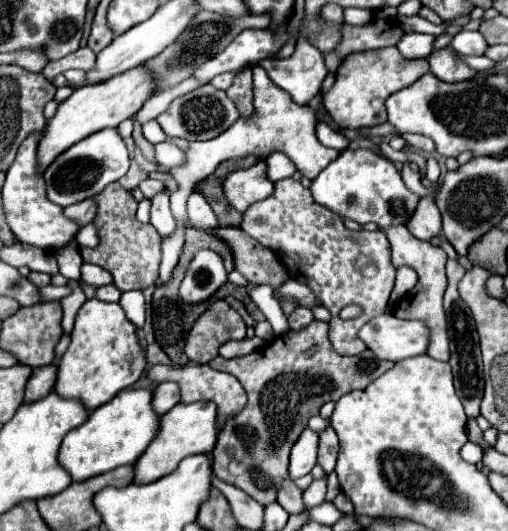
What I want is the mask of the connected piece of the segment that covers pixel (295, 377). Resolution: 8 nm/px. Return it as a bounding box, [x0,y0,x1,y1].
[209,321,393,505]

